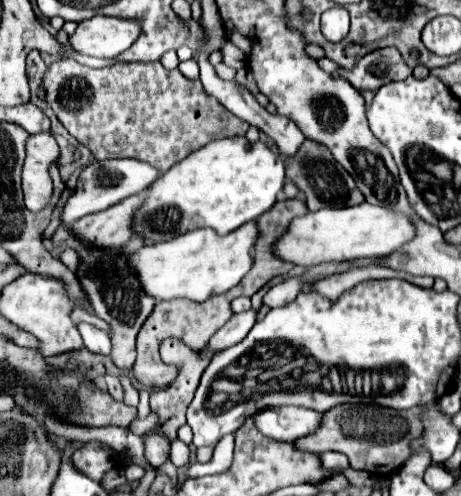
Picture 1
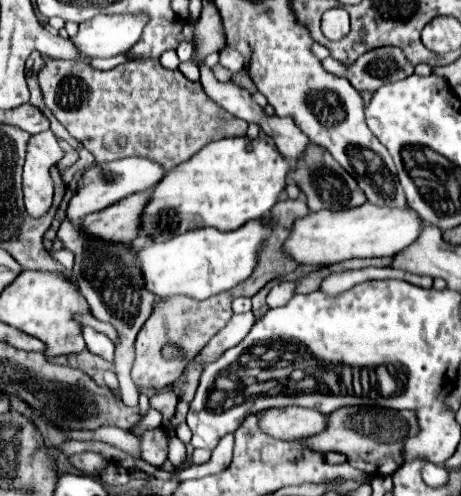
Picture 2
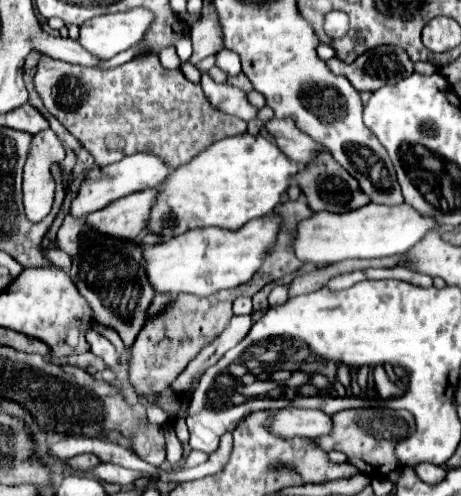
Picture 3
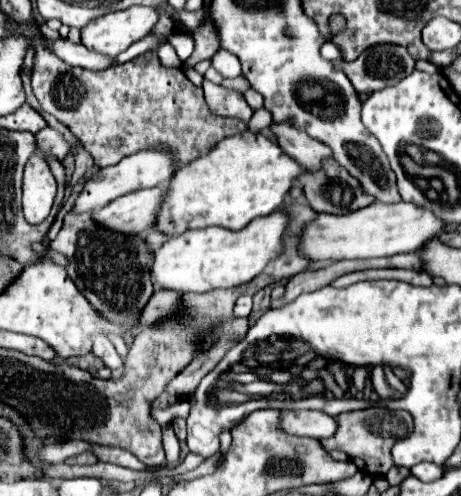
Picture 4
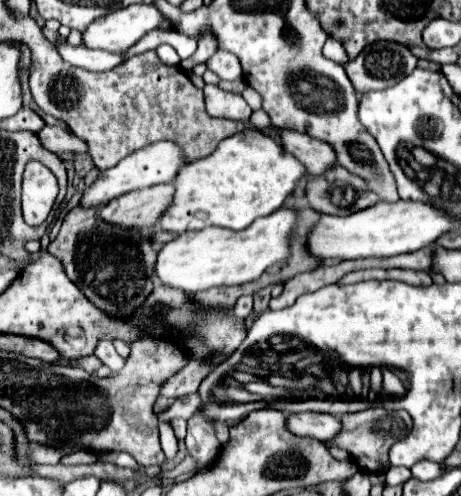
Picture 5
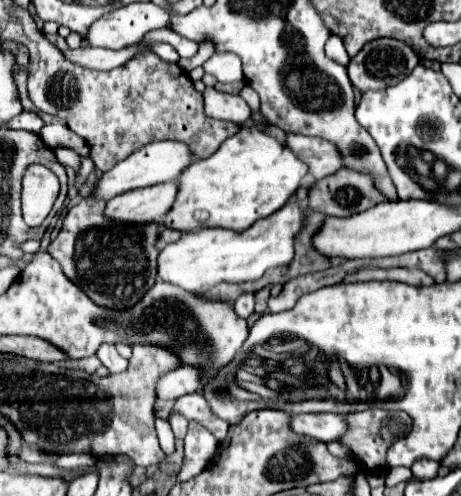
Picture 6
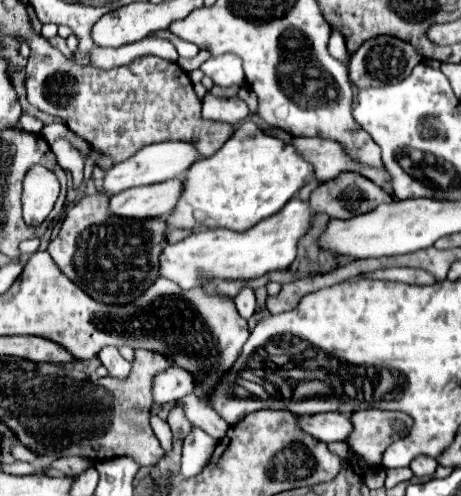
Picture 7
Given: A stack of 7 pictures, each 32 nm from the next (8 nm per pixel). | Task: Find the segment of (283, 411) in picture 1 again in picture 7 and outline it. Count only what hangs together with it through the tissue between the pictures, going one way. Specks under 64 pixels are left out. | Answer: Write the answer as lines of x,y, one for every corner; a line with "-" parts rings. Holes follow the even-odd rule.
328,412
328,414
314,414
314,416
298,416
298,426
312,434
316,440
322,440
326,444
346,440
348,434
352,434
352,422
348,416
340,412

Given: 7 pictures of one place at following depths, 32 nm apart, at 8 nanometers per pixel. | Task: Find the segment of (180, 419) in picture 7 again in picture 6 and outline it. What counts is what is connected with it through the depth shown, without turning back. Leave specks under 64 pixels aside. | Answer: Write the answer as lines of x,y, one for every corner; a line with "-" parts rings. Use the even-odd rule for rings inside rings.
174,412
174,414
168,418
168,422
170,422
172,430
174,430
174,436
182,440
182,438
186,436
186,432
188,432
188,420
186,420
182,414

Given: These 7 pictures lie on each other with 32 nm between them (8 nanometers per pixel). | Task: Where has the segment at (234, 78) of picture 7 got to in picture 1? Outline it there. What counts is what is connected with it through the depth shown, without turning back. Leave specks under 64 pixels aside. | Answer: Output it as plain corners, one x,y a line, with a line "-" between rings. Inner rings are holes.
226,42
224,48
222,48
222,62
224,62
226,66
234,68
234,70
240,70
240,68
246,64
244,54
242,54
234,44
230,44
230,42

